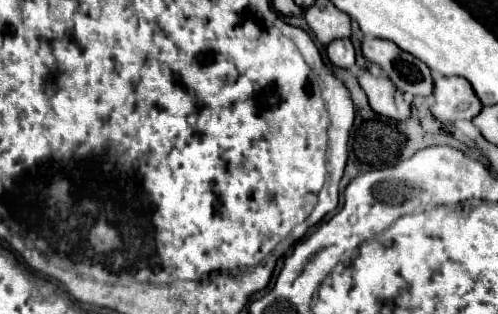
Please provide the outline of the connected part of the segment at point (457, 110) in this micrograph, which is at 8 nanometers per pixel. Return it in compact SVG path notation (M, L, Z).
M434 73L434 99L436 103L432 105L432 113L442 123L474 119L482 109L470 83L462 77L444 77Z

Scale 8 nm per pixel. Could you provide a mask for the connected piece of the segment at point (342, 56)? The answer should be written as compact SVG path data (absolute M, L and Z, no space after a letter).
M336 39L334 43L330 43L326 47L326 53L328 53L328 59L332 65L336 67L344 67L344 69L352 69L354 63L356 63L356 51L354 51L354 45L350 39Z

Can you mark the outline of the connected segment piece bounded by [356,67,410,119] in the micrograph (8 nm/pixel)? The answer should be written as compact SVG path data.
M358 67L358 83L366 91L370 107L384 117L390 119L408 119L410 117L410 105L404 101L402 93L396 91L390 79L386 77L374 77L368 73L370 69Z

